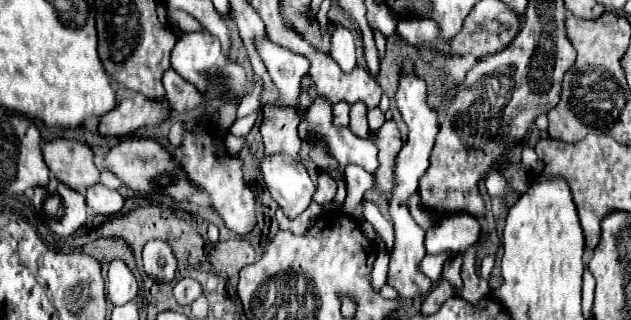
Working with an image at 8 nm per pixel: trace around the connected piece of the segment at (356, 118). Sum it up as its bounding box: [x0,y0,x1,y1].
[349,104,369,138]

